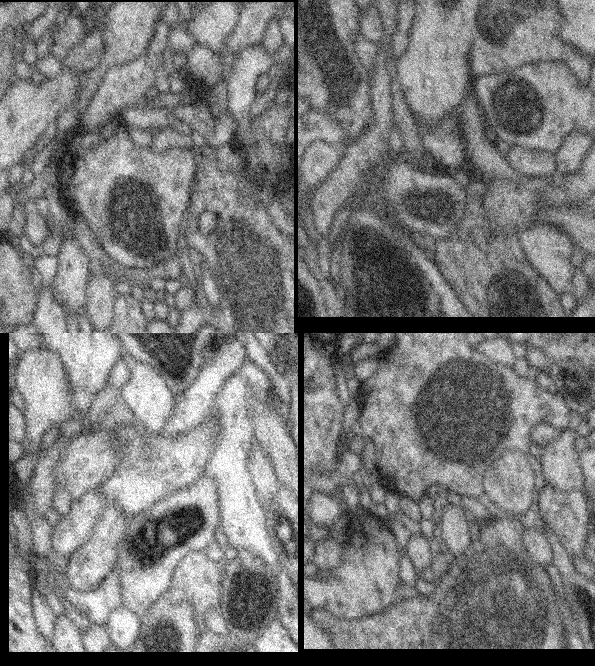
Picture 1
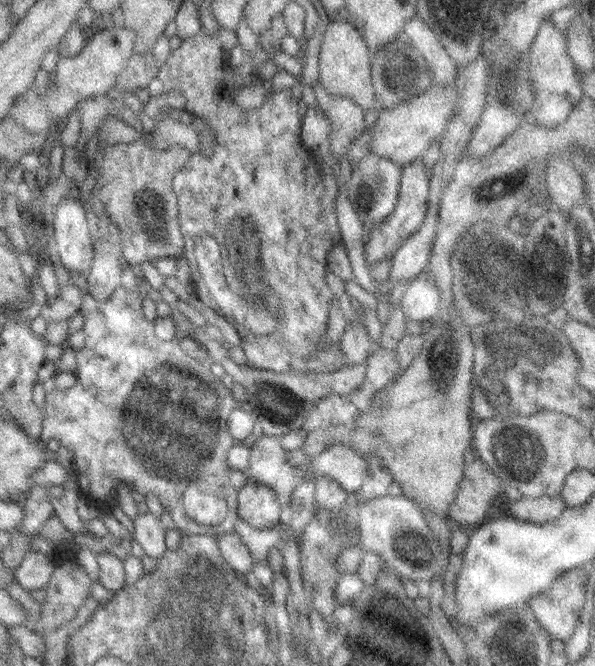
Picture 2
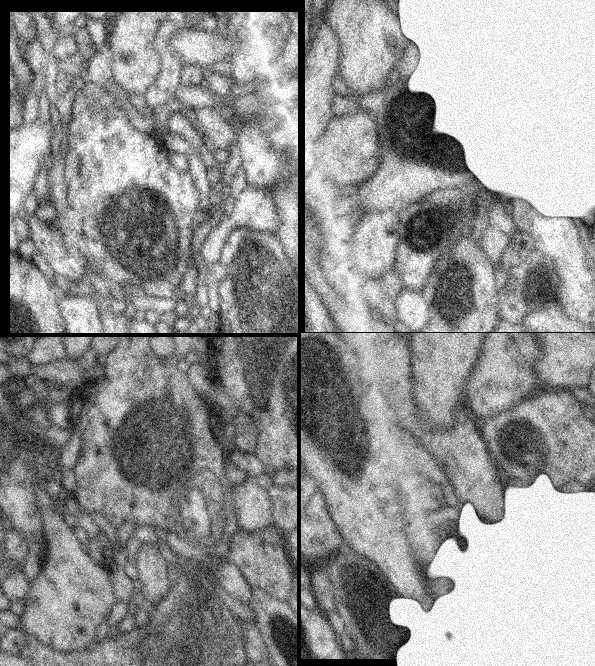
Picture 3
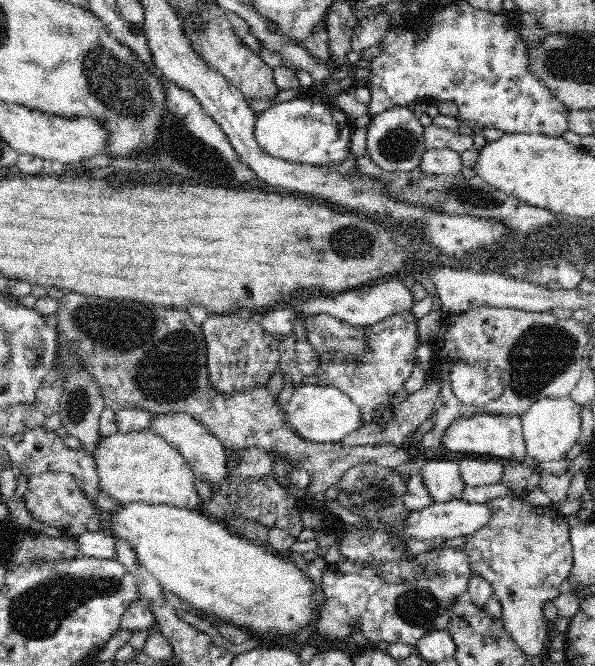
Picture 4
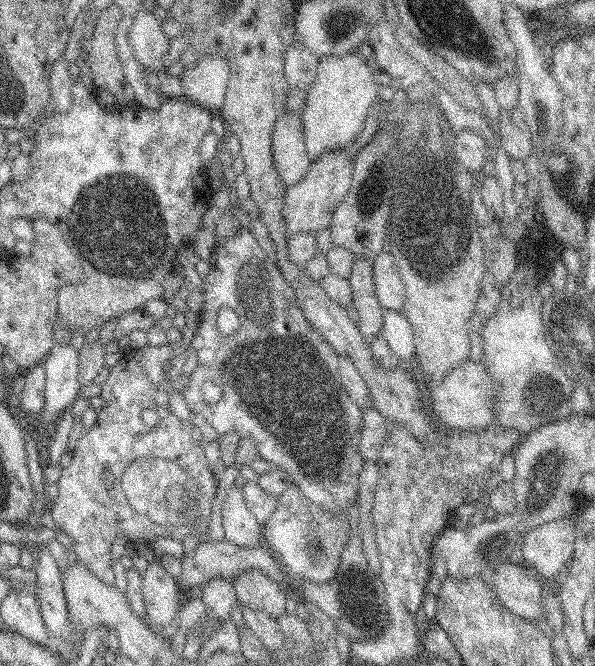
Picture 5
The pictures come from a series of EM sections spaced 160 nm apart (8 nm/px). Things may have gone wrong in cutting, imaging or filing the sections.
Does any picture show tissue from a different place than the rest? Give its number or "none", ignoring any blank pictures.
4

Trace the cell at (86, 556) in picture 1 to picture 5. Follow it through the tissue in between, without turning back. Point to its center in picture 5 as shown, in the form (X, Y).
(362, 288)

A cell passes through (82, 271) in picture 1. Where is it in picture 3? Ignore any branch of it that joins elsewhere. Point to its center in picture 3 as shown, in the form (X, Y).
(81, 316)

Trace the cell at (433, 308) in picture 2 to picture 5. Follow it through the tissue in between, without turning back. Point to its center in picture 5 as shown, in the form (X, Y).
(397, 334)

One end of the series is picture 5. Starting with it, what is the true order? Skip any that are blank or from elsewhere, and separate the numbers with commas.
5, 3, 1, 2

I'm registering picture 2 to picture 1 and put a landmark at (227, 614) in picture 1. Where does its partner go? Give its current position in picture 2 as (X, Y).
(516, 296)

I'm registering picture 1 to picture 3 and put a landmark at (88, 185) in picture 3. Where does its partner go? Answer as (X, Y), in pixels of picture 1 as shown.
(72, 168)

